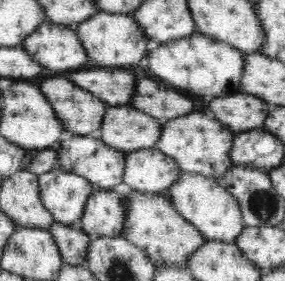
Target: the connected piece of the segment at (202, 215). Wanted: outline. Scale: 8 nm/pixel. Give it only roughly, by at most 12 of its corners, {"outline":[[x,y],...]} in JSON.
{"outline":[[180,171],[165,193],[205,240],[235,243],[246,226],[214,178]]}

